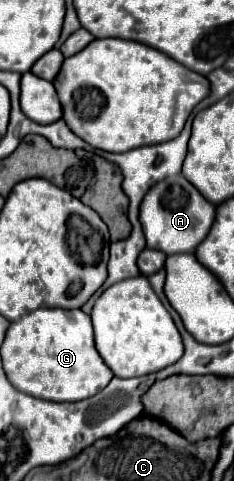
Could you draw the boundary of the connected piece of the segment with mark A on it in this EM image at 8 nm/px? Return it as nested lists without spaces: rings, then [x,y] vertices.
[[[175,175],[157,183],[145,195],[139,219],[149,249],[163,251],[165,255],[193,253],[195,247],[205,239],[207,231],[211,229],[211,223],[215,219],[215,205],[203,199],[203,195],[199,195],[199,191],[183,175]]]

